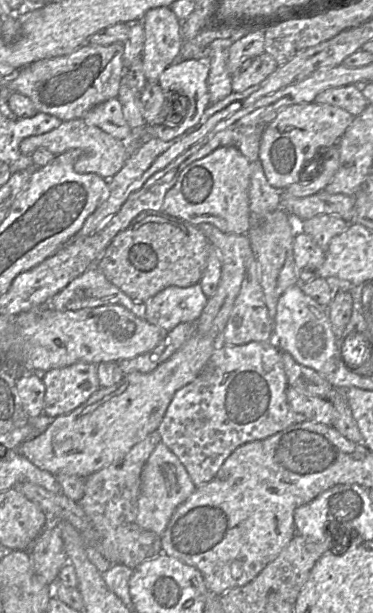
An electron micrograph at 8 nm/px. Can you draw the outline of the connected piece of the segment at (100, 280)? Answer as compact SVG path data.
M91 266L57 293L48 306L58 311L77 311L113 304L125 307L139 318L145 317L145 302L134 301L113 285L97 267Z

